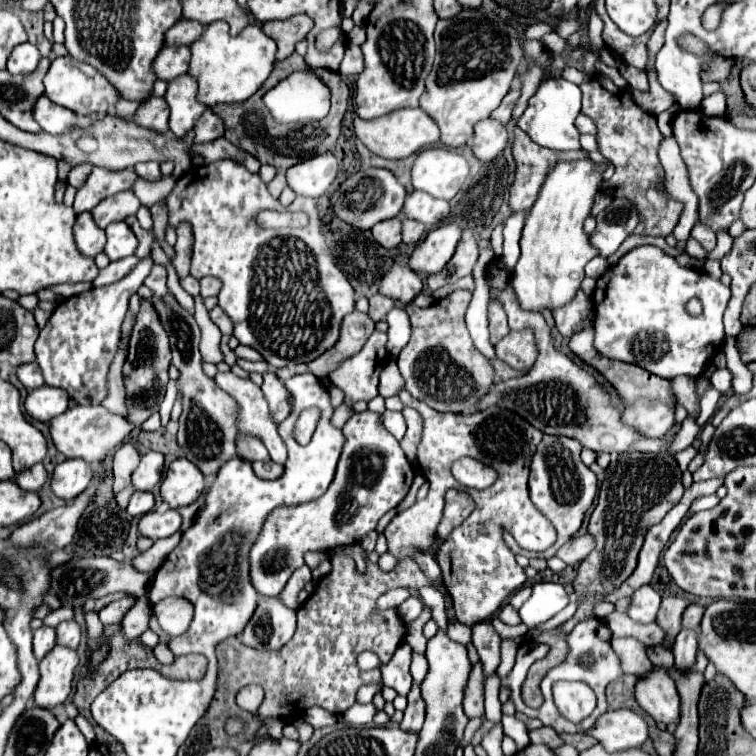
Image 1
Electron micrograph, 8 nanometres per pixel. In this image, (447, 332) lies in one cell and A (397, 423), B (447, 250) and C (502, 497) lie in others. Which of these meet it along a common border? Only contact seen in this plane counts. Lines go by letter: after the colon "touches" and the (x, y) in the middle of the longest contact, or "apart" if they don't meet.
A: apart
B: apart
C: touches (434, 408)

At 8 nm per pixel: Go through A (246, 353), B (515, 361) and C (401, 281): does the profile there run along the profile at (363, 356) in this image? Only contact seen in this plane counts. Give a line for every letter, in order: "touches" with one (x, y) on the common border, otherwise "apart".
A: apart
B: apart
C: apart

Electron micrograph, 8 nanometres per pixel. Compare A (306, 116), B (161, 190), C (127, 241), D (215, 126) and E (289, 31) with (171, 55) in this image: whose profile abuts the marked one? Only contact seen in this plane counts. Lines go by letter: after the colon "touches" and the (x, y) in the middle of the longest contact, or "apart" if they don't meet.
A: apart
B: apart
C: apart
D: apart
E: apart

